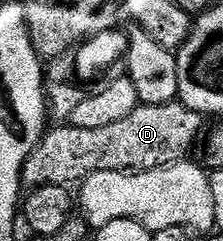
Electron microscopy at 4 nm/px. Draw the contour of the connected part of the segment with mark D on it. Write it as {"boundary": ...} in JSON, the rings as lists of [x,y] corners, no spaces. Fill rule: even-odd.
{"boundary":[[[181,103],[169,105],[144,105],[140,104],[138,109],[121,123],[113,123],[109,127],[100,129],[67,129],[52,128],[44,136],[43,140],[35,146],[35,150],[29,155],[29,159],[23,165],[23,175],[21,178],[24,186],[28,185],[28,190],[43,189],[47,185],[61,185],[71,187],[71,184],[82,183],[89,175],[109,171],[110,173],[121,173],[124,171],[148,171],[151,169],[168,169],[171,165],[181,165],[188,160],[191,148],[200,140],[199,137],[200,114],[194,113],[191,109],[186,109]]]}

